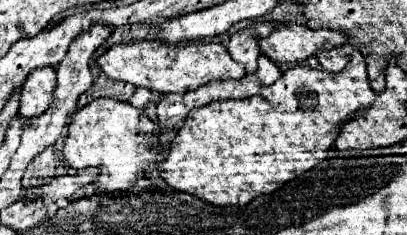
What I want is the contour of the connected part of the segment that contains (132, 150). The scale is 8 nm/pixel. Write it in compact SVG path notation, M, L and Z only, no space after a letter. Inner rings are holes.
M96 99L74 113L62 153L70 167L100 167L102 173L94 182L98 189L122 191L132 187L136 179L146 175L146 167L156 161L164 151L160 151L158 147L156 125L142 109L134 109L126 101Z

